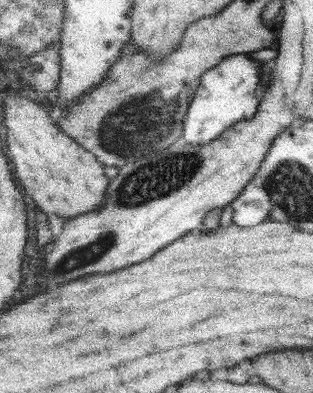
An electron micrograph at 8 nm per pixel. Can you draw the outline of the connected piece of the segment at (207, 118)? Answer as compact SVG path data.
M247 54L229 56L221 60L214 69L208 70L200 79L196 96L192 99L184 128L184 138L188 144L208 144L234 124L254 118L258 112L263 75L260 74L260 61Z

